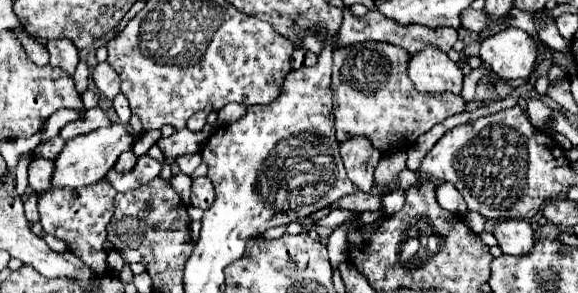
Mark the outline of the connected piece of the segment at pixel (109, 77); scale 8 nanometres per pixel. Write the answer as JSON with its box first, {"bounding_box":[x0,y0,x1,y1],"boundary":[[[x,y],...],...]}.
{"bounding_box":[92,63,120,99],"boundary":[[[98,63],[92,69],[92,79],[98,87],[98,91],[102,95],[106,95],[108,99],[114,99],[120,93],[120,79],[118,73],[108,65],[108,63]]]}

